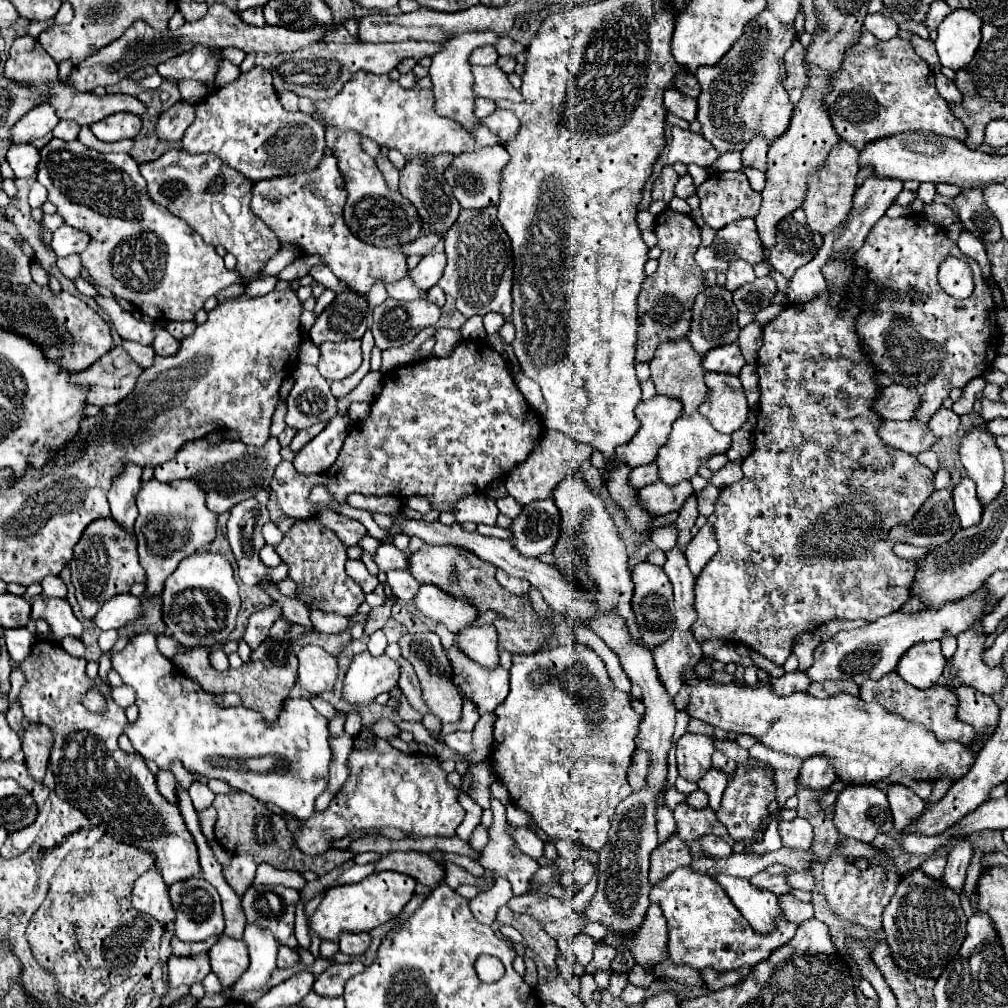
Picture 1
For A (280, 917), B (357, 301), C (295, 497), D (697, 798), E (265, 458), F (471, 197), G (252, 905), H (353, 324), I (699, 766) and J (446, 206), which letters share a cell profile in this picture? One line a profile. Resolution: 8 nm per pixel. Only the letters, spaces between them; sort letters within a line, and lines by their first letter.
A G
B H
C
D
E
F
I
J

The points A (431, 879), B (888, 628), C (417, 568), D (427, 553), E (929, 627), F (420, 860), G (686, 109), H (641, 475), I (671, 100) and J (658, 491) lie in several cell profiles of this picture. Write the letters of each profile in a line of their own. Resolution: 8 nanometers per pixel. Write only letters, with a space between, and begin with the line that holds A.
A F
B E
C D
G I
H
J

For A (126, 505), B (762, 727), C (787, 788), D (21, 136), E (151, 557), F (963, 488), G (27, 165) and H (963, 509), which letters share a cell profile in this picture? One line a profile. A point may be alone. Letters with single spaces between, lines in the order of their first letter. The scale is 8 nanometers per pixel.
A
B
C
D
E
F H
G

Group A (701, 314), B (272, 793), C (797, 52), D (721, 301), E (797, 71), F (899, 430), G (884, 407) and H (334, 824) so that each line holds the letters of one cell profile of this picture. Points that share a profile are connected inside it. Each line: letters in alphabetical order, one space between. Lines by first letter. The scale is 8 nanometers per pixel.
A D
B
C E
F
G
H

